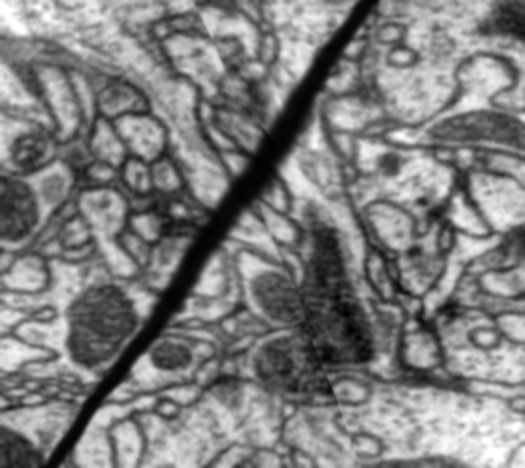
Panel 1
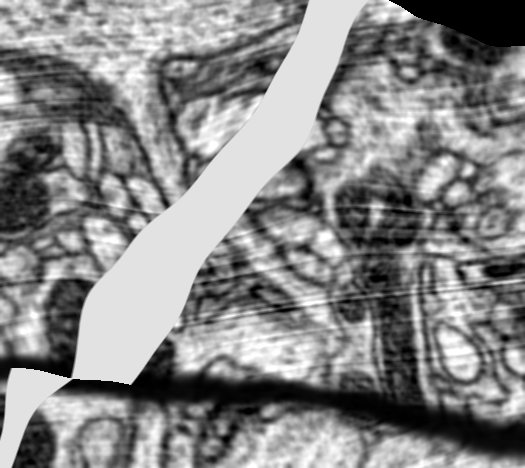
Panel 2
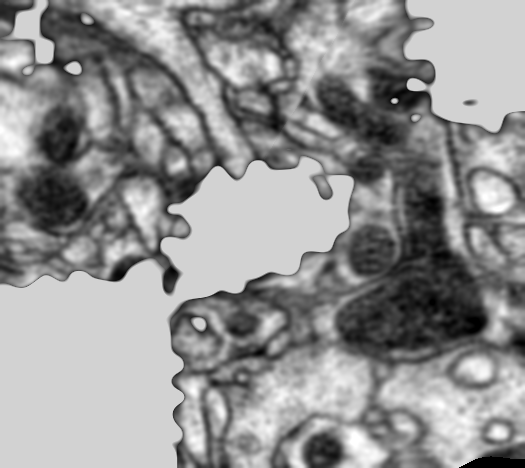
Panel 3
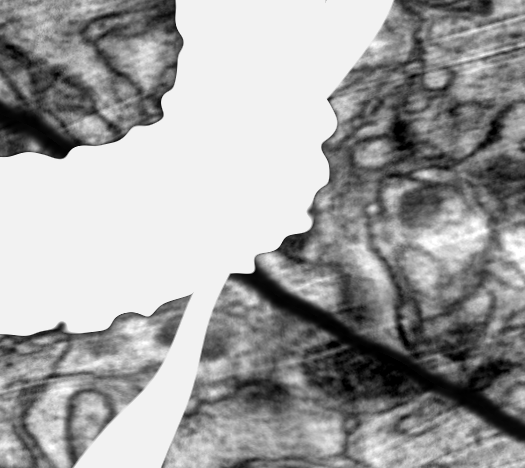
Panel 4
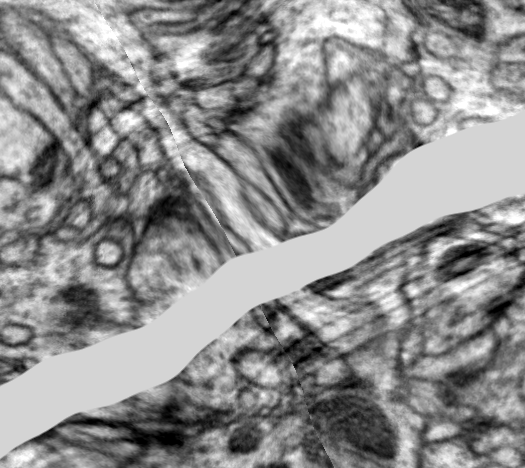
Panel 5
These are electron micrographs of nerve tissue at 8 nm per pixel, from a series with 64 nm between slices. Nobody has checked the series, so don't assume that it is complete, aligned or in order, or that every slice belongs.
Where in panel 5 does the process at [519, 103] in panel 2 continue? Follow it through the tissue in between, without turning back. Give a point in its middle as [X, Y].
[444, 47]

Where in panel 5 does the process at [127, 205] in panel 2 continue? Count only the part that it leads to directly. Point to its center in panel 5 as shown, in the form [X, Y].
[100, 134]

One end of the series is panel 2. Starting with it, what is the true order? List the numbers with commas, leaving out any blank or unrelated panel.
2, 3, 1, 4, 5

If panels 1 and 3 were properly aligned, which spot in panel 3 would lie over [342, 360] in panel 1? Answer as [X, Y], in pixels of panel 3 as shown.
[455, 336]

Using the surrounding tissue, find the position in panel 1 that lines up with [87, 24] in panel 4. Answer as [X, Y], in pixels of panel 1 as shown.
[154, 25]

